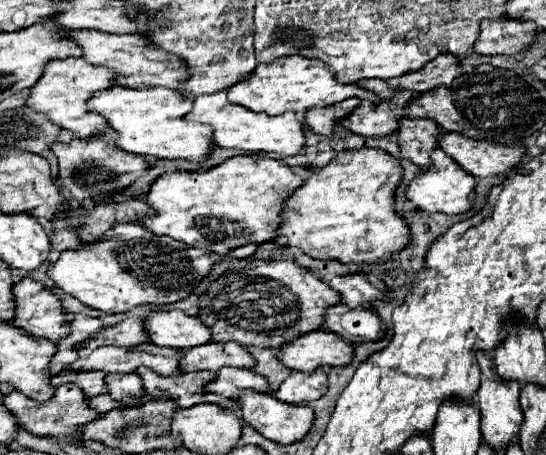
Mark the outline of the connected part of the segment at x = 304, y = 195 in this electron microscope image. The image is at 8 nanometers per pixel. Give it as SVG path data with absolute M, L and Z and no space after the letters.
M352 149L338 151L336 157L320 169L312 169L312 175L288 195L284 211L280 213L278 235L286 241L290 249L300 249L314 259L340 259L342 263L378 263L392 257L408 243L408 227L402 217L392 207L394 189L402 177L402 167L398 159L388 155L382 149Z

